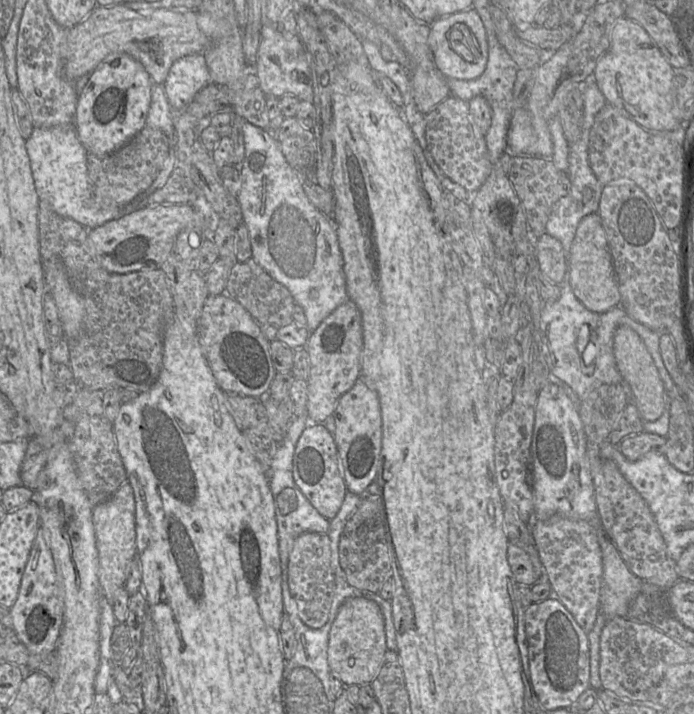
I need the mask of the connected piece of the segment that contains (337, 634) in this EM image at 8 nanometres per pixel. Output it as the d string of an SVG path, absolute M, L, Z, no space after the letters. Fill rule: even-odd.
M365 597L346 599L329 632L327 662L330 672L344 686L370 685L378 674L386 650L384 621L379 606Z

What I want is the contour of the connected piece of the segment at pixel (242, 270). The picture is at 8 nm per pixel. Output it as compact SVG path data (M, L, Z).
M252 258L234 263L225 287L227 296L233 298L253 317L259 326L281 328L292 319L295 302L288 289L275 281Z

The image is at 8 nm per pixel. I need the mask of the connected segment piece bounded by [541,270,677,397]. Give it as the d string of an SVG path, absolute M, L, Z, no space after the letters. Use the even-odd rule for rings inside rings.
M568 270L564 280L559 285L561 289L559 299L553 303L543 303L541 309L541 347L550 373L568 384L578 397L588 394L592 389L603 384L621 383L623 379L616 366L613 353L613 336L619 326L628 326L643 340L657 367L660 378L664 382L666 391L677 389L660 354L659 332L631 319L621 305L604 313L588 310L573 293L569 283ZM589 339L590 343L597 348L597 354L594 363L585 366L582 354Z

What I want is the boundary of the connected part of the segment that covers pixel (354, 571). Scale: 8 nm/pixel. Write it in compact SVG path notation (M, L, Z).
M379 495L362 496L347 520L339 540L339 562L347 583L363 592L378 592L391 577L391 544Z

